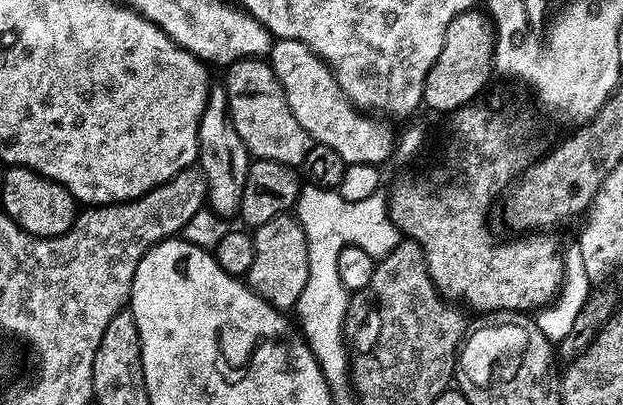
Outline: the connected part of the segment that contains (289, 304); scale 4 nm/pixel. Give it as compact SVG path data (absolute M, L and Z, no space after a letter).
M280 217L258 228L253 238L255 260L249 274L251 290L269 300L278 311L294 312L310 279L309 245L302 224L291 217Z

